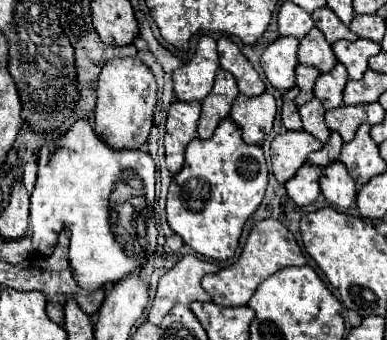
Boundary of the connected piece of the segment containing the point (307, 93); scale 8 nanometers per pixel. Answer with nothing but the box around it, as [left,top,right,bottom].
[295,65,321,107]

